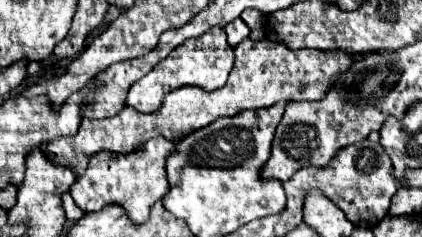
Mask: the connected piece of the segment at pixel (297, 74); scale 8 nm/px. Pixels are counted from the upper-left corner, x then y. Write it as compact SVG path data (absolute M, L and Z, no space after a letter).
M268 38L264 40L242 40L234 48L236 60L234 68L228 76L228 82L222 88L216 88L212 92L184 86L176 92L170 92L162 106L152 114L136 112L134 108L124 108L112 118L100 118L100 120L88 120L84 118L78 132L74 136L60 136L52 140L46 146L46 152L50 158L62 166L72 168L78 176L86 170L88 158L100 150L120 152L128 154L136 148L142 148L150 138L164 136L170 140L178 140L196 128L204 128L210 122L224 118L224 116L236 116L244 110L256 110L256 108L268 108L276 102L292 102L292 100L322 100L328 90L334 86L338 76L346 72L354 64L354 56L344 50L312 50L312 48L300 48L290 50L286 44L272 42Z

